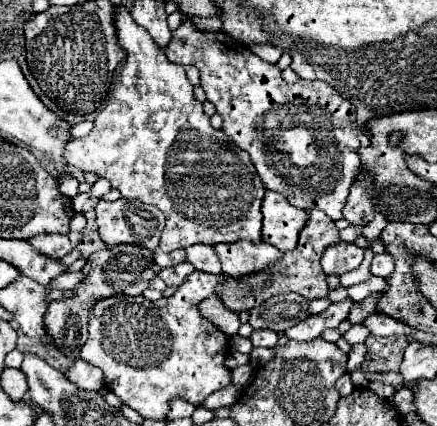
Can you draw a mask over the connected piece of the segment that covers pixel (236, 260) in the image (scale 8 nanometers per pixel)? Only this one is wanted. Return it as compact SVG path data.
M236 241L236 243L220 243L214 247L222 271L230 277L244 277L248 273L254 273L262 269L264 265L272 265L272 261L278 261L282 253L264 243L252 243L252 241Z

